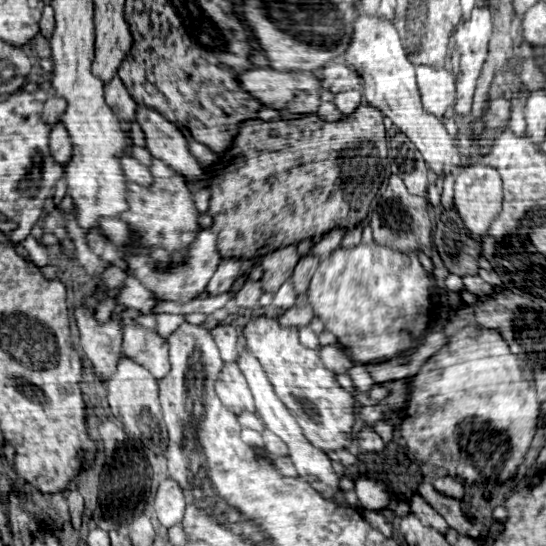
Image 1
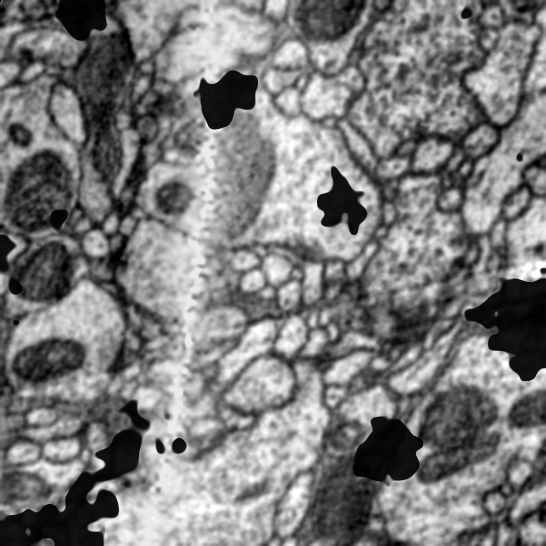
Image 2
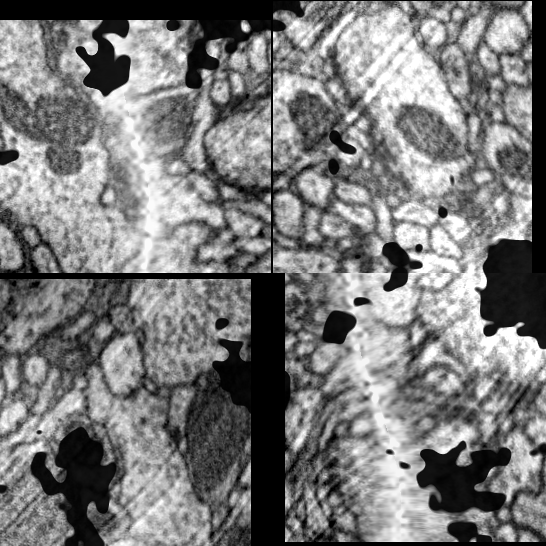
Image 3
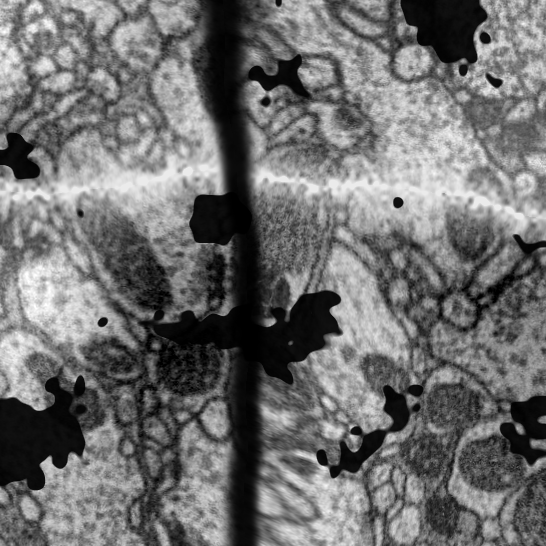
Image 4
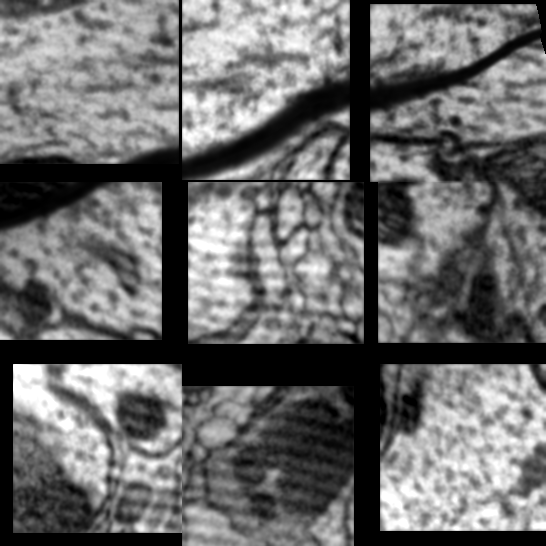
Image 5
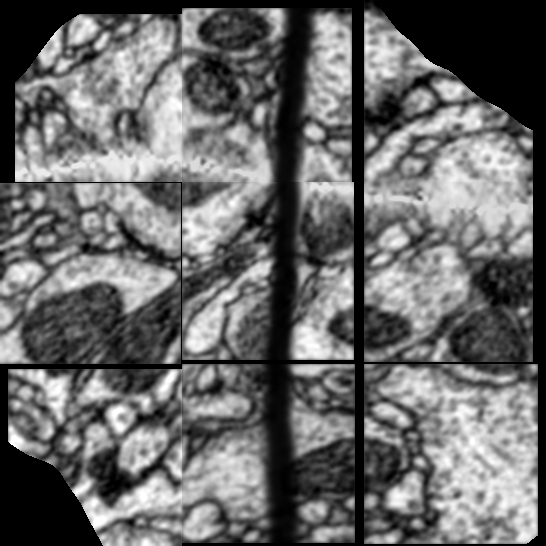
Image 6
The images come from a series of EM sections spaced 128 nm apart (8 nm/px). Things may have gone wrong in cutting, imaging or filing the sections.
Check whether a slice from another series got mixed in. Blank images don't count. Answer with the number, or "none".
5

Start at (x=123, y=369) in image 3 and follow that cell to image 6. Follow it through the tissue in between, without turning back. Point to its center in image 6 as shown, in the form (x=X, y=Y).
(x=201, y=523)

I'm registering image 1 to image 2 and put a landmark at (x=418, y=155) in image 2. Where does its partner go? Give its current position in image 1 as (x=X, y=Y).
(x=167, y=129)

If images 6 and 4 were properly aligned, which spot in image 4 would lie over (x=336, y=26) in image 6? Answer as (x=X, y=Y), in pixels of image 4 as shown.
(x=186, y=521)

